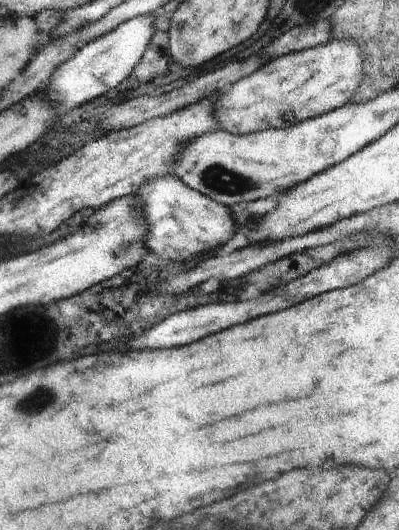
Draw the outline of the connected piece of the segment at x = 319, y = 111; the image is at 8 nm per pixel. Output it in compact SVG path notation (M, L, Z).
M332 39L326 44L318 45L309 49L304 49L298 52L291 52L278 58L268 60L268 62L262 66L256 72L253 72L247 77L240 79L237 83L234 83L229 88L224 88L218 93L218 98L215 100L215 117L219 120L220 126L225 131L231 132L236 135L247 135L264 129L285 129L295 125L297 122L302 123L303 120L313 119L326 115L330 111L334 111L343 107L344 105L352 102L352 98L355 95L356 89L360 86L363 80L363 58L362 52L360 52L360 46L354 42L354 40L336 40Z

